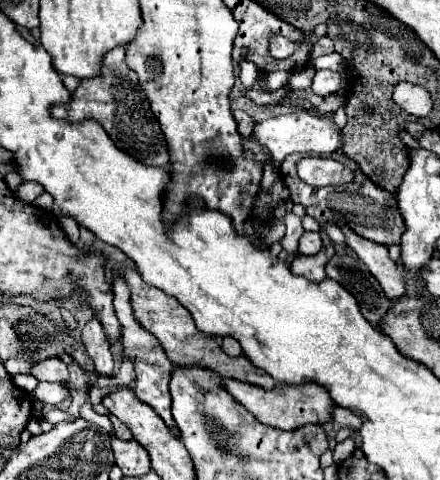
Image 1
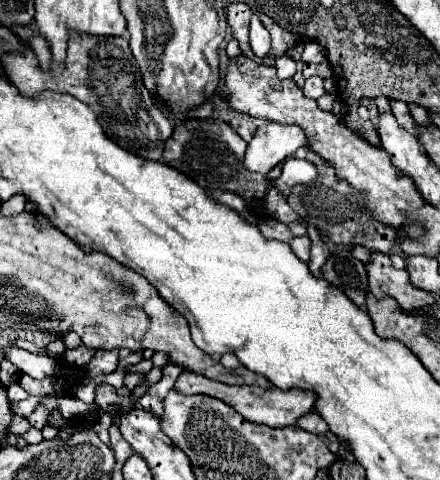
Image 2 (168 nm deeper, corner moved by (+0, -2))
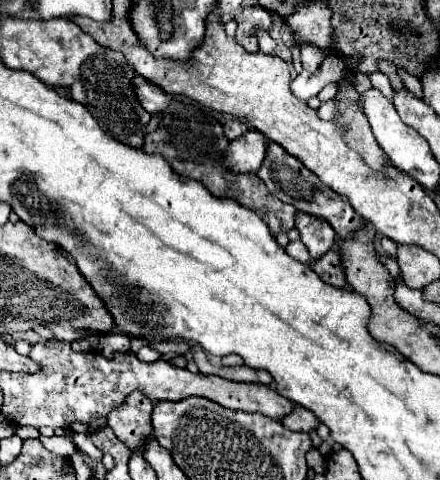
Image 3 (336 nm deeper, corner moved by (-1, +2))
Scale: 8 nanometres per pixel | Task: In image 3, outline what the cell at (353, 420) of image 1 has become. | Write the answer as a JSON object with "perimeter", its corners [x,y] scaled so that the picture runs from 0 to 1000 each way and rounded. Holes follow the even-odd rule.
{"perimeter":[[[670,846],[666,858],[657,867],[648,867],[639,879],[648,892],[675,896],[675,900],[707,900],[725,888],[720,867],[711,867],[711,858],[689,850],[689,846]]]}

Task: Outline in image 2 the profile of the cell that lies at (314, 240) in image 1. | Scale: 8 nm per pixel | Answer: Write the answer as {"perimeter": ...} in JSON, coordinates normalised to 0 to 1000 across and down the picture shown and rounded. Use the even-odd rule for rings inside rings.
{"perimeter":[[[700,492],[664,496],[659,517],[664,517],[664,525],[668,525],[686,546],[700,546],[700,542],[705,542],[705,496],[700,496]]]}

